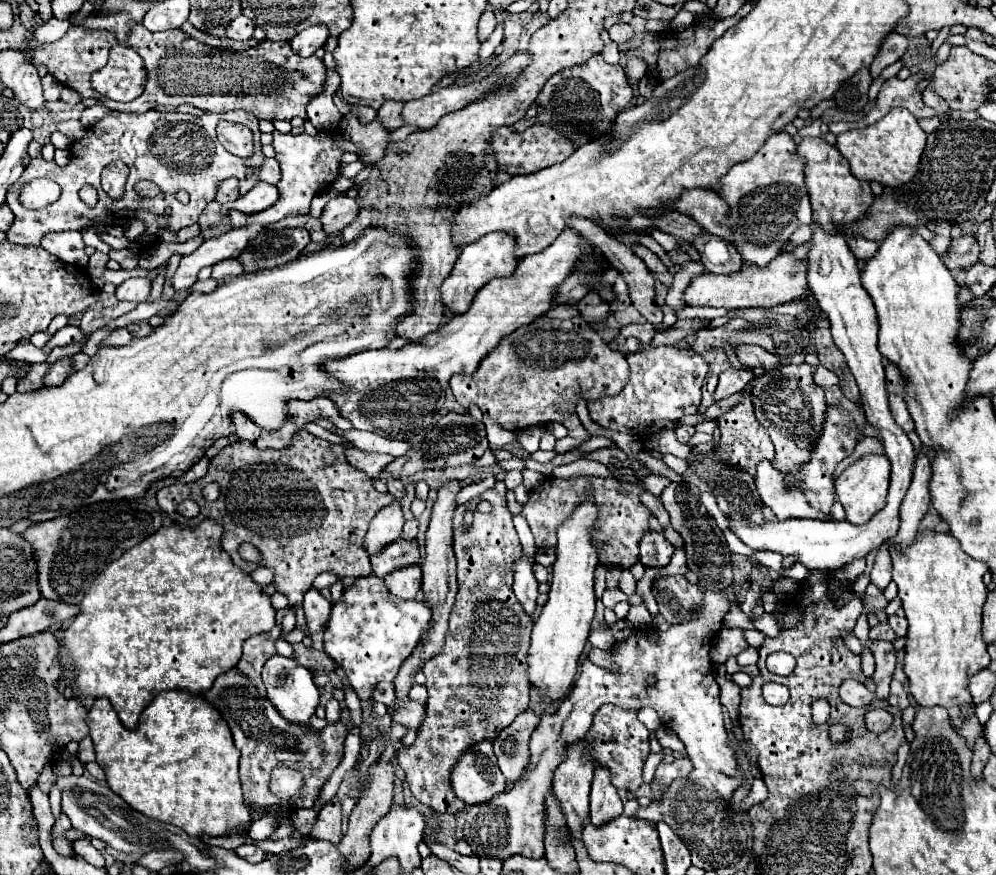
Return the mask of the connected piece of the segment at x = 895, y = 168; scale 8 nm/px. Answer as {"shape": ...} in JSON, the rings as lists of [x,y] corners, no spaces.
{"shape":[[[893,109],[887,117],[871,127],[837,135],[837,149],[849,161],[855,177],[869,183],[877,181],[883,187],[901,187],[915,177],[925,143],[925,131],[907,109]]]}

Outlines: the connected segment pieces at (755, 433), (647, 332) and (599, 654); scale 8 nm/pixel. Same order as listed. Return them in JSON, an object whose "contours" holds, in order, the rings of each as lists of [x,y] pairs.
{"contours":[[[[745,395],[743,401],[733,407],[729,413],[721,415],[717,419],[717,425],[721,429],[721,439],[717,443],[717,455],[721,457],[721,463],[723,465],[733,465],[733,467],[741,467],[745,469],[747,473],[751,473],[755,477],[755,469],[757,465],[767,459],[771,461],[773,455],[775,455],[775,449],[773,449],[773,443],[769,439],[769,433],[765,433],[763,425],[757,421],[755,413],[753,413],[753,405],[751,405],[751,399]]],[[[645,323],[645,325],[629,325],[629,327],[623,327],[623,329],[621,329],[621,335],[623,335],[625,339],[627,339],[627,337],[639,339],[641,349],[647,349],[647,347],[651,345],[651,339],[653,339],[653,335],[655,335],[655,329],[653,329],[653,325],[649,325],[649,323]]],[[[591,649],[589,653],[589,659],[601,667],[607,667],[607,669],[613,669],[613,661],[609,661],[609,655],[601,649]]]]}

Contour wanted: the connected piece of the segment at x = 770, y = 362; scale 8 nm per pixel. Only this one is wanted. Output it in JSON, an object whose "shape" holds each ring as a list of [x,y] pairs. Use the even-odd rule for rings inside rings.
{"shape":[[[739,345],[735,349],[737,357],[741,359],[741,363],[749,369],[755,369],[755,367],[763,367],[765,371],[773,371],[779,367],[779,359],[771,353],[767,353],[765,349],[757,347],[757,345]]]}

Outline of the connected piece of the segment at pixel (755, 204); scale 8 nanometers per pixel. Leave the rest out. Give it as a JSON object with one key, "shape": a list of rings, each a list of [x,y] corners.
{"shape":[[[777,133],[767,139],[767,143],[753,155],[753,159],[737,163],[729,169],[727,175],[721,179],[721,197],[729,203],[729,221],[727,225],[733,229],[733,245],[741,253],[743,261],[753,263],[757,267],[769,265],[779,255],[781,243],[785,243],[799,225],[811,225],[811,203],[809,193],[805,189],[805,175],[803,165],[797,157],[797,143],[789,133]]]}

